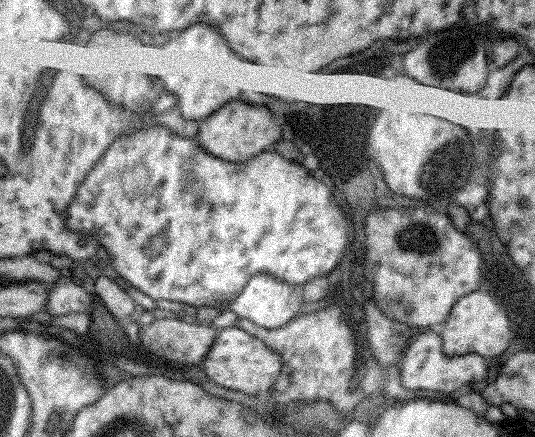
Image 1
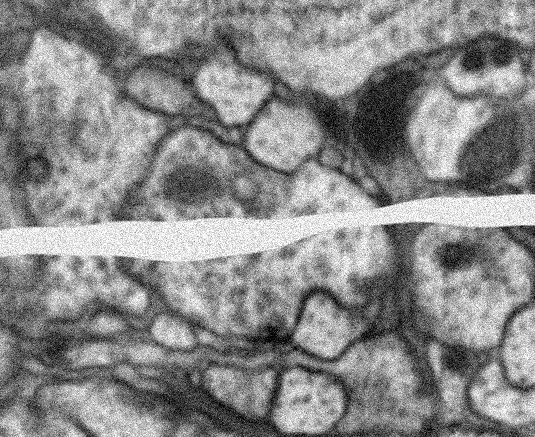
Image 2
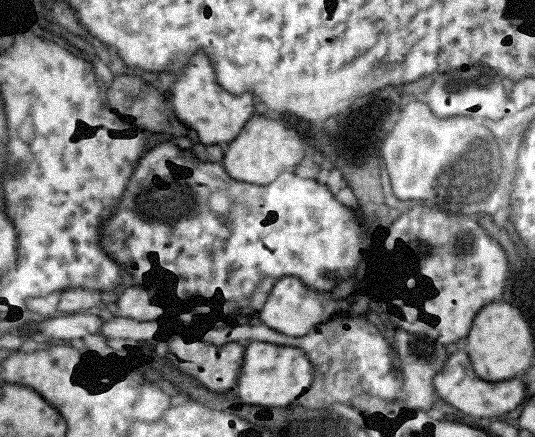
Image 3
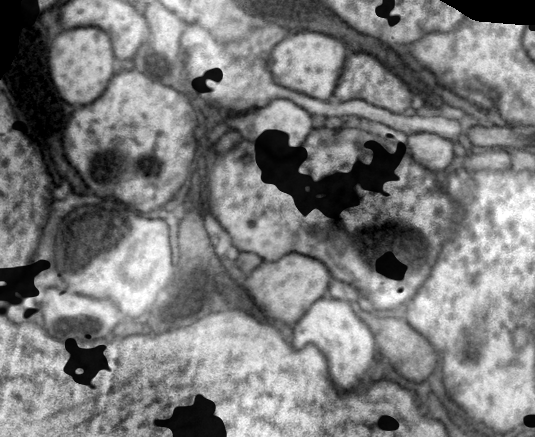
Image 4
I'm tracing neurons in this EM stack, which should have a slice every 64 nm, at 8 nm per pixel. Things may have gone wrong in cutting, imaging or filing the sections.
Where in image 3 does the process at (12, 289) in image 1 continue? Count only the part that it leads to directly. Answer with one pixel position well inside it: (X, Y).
(73, 327)

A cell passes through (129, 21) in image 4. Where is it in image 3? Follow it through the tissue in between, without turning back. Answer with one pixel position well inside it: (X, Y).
(457, 383)

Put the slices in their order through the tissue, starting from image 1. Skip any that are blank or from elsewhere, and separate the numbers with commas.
1, 2, 3, 4

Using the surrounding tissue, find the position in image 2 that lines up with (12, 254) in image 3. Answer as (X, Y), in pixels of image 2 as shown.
(41, 278)

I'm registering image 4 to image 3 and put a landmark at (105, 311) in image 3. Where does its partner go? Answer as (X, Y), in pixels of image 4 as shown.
(468, 148)

